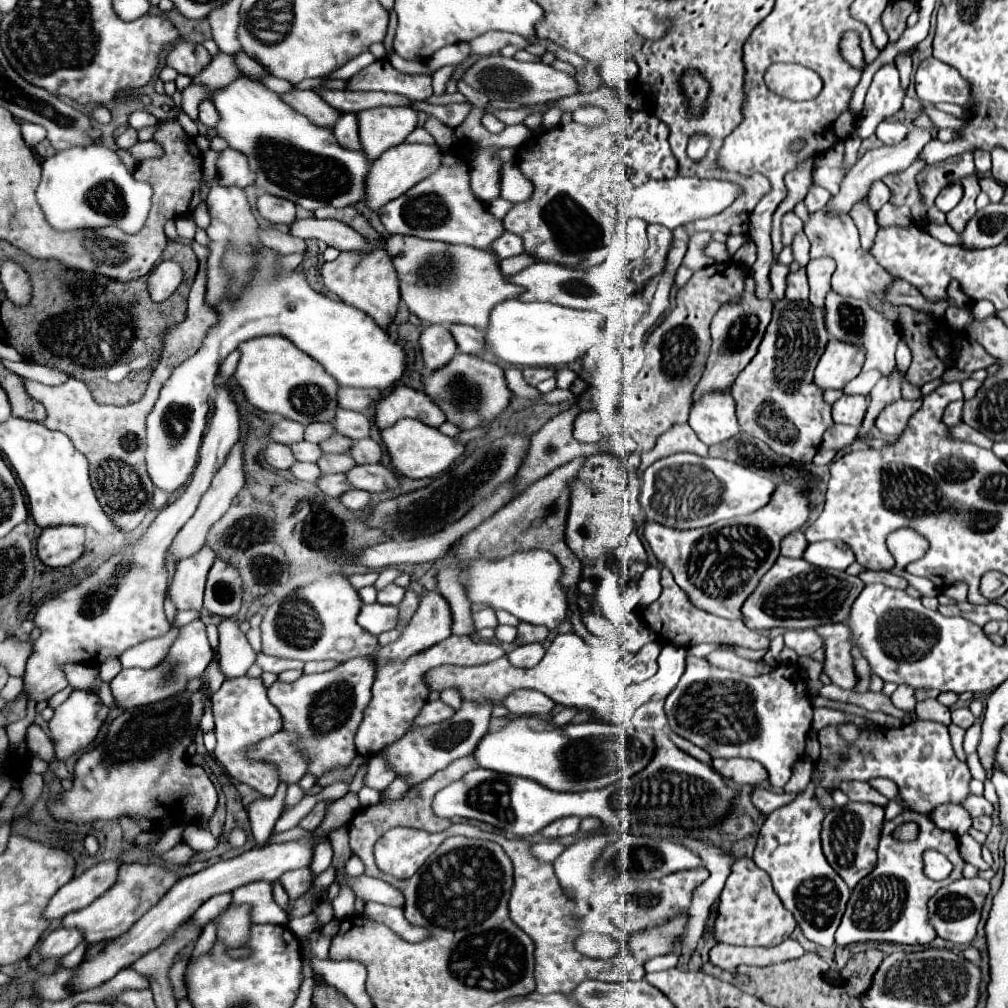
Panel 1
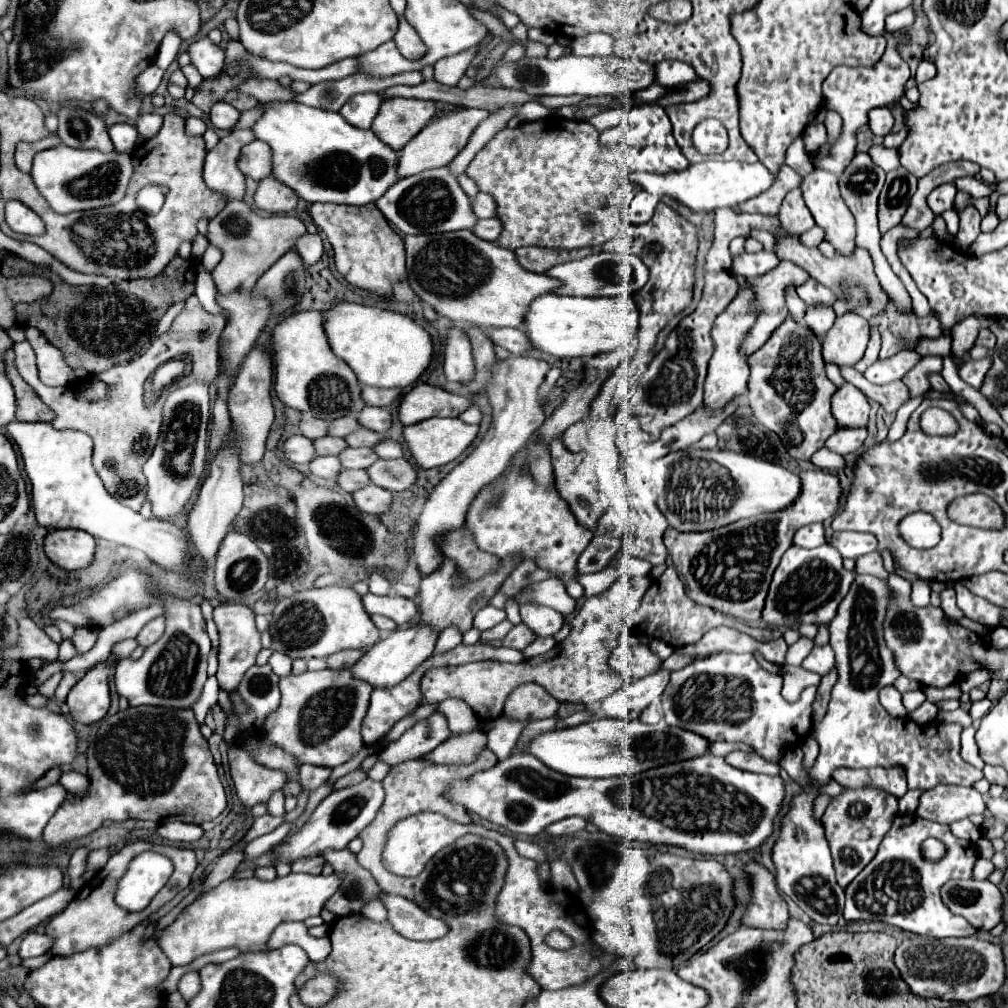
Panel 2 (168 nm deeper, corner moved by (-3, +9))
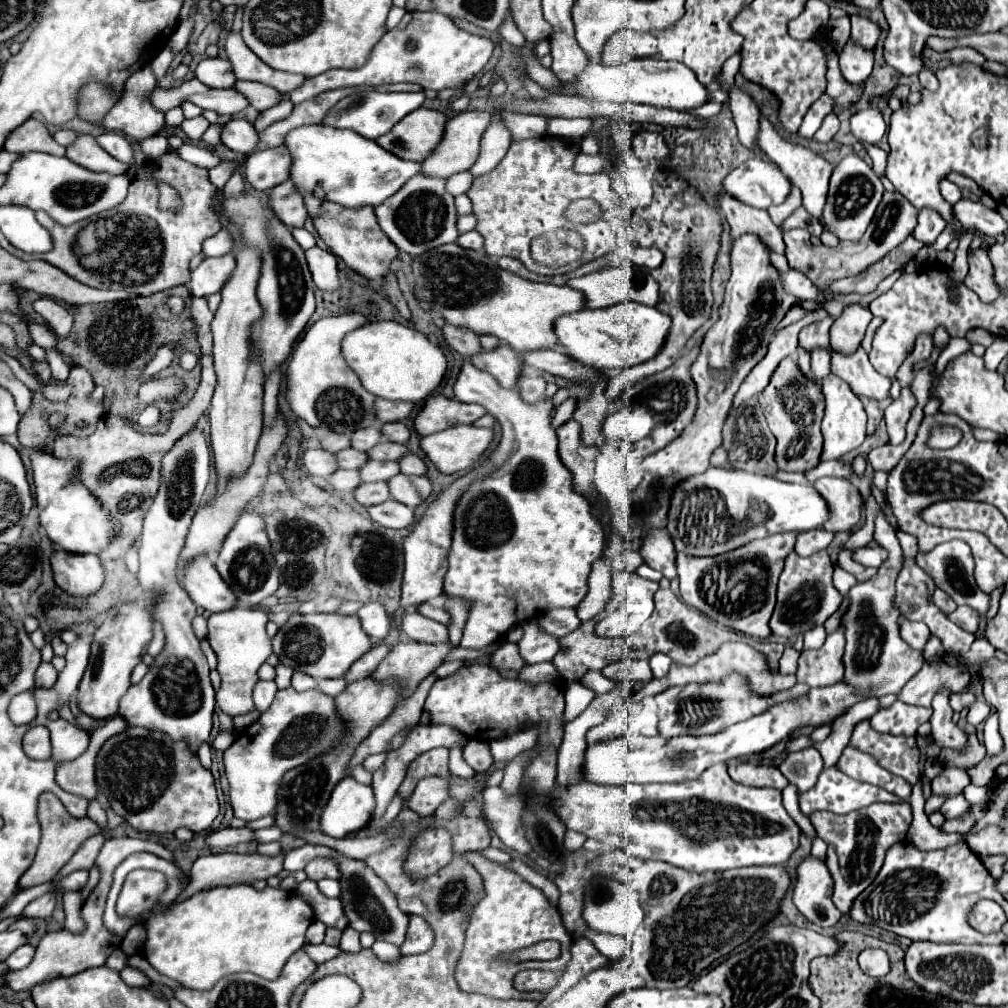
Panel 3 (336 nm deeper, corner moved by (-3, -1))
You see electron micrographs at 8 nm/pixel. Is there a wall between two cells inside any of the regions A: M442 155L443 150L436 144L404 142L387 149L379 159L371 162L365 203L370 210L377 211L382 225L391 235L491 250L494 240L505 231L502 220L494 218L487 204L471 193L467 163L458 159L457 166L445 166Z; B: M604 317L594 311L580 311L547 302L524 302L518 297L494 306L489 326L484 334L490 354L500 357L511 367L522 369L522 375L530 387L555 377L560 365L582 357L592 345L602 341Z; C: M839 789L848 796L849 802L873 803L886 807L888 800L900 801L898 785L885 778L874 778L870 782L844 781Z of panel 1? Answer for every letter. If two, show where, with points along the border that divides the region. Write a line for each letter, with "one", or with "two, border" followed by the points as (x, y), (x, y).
A: two, border (443, 164), (396, 198), (391, 198), (382, 204), (376, 210)
B: two, border (522, 369), (524, 367), (553, 367), (555, 369)
C: two, border (870, 782), (878, 791), (888, 799)

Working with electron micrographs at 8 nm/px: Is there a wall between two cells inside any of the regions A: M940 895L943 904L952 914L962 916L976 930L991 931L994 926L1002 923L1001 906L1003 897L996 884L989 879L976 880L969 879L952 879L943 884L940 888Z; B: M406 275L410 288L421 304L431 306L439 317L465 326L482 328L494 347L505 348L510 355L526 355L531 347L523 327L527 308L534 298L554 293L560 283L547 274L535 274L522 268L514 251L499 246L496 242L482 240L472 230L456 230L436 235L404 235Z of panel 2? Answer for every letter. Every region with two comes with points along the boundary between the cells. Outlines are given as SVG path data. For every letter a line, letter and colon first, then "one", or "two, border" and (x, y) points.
A: one
B: two, border (482, 329), (489, 326), (509, 326), (521, 329)

